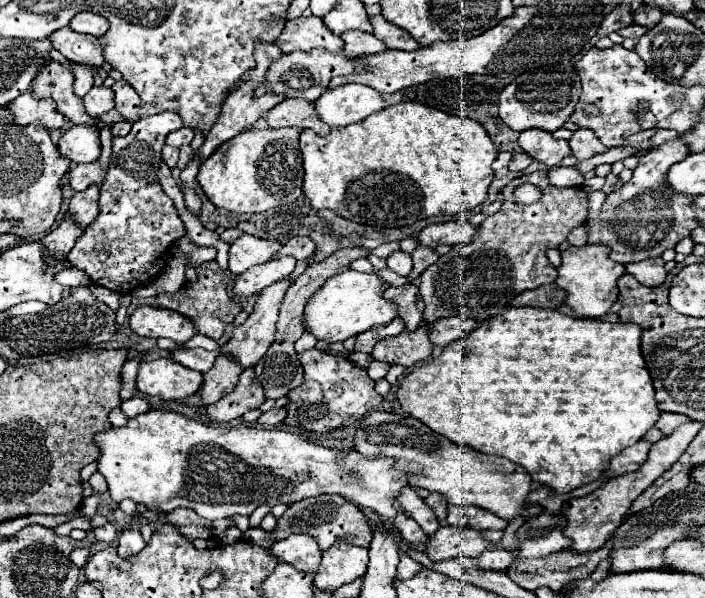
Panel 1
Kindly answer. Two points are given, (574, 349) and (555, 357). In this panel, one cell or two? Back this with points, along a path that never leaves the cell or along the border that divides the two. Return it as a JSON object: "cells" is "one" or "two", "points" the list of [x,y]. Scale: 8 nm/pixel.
{"cells":"one","points":[[566,356],[555,359]]}

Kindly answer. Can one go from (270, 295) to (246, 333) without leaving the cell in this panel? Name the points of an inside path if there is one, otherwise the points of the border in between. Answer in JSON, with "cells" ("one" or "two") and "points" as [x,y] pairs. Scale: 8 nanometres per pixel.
{"cells":"one","points":[[263,327]]}

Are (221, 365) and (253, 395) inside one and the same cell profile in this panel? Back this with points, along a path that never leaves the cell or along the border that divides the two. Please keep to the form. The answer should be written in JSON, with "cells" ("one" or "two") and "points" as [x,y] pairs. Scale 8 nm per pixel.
{"cells":"two","points":[[205,408],[213,405],[218,399],[233,391],[233,388],[238,384],[242,370]]}

